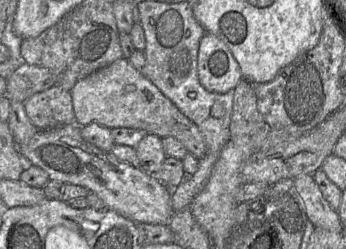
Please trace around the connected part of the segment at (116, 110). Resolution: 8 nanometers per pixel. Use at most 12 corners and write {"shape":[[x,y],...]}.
{"shape":[[126,58],[70,91],[76,123],[174,137],[201,160],[199,128]]}

